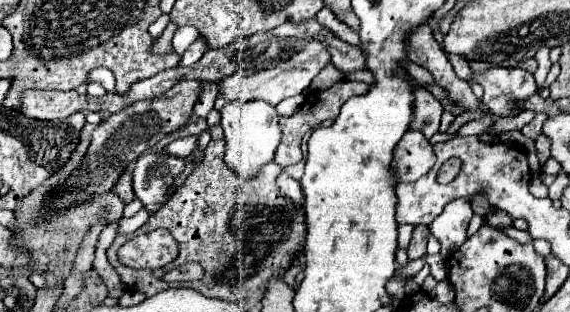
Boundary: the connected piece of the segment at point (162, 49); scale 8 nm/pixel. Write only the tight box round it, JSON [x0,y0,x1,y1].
[152,21,178,53]

